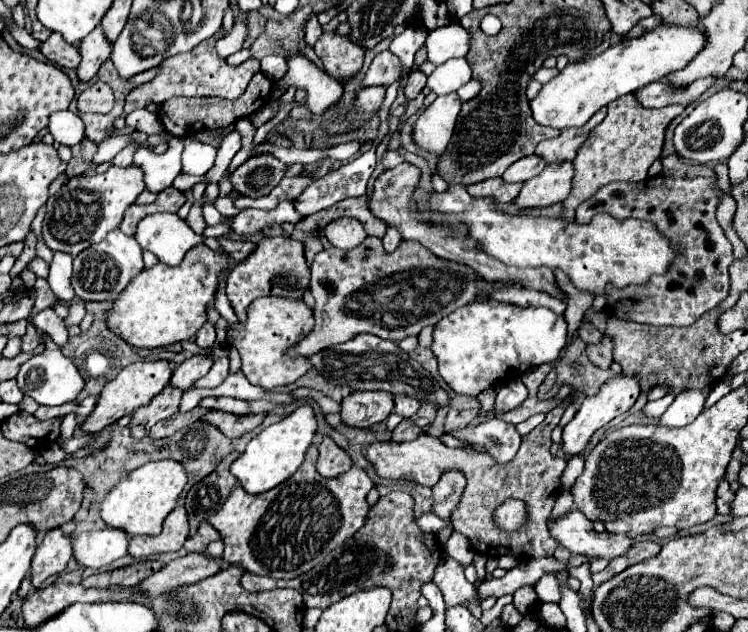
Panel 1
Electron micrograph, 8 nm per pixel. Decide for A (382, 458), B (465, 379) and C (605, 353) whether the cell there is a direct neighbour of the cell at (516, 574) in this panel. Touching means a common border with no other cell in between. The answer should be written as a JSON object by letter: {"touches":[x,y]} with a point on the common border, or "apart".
{"A":{"touches":[537,557]},"B":"apart","C":"apart"}

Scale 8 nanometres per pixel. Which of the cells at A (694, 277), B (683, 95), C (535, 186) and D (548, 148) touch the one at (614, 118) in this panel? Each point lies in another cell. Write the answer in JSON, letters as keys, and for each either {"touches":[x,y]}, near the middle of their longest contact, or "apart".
{"A":{"touches":[604,186]},"B":{"touches":[657,107]},"C":{"touches":[572,180]},"D":{"touches":[590,132]}}

